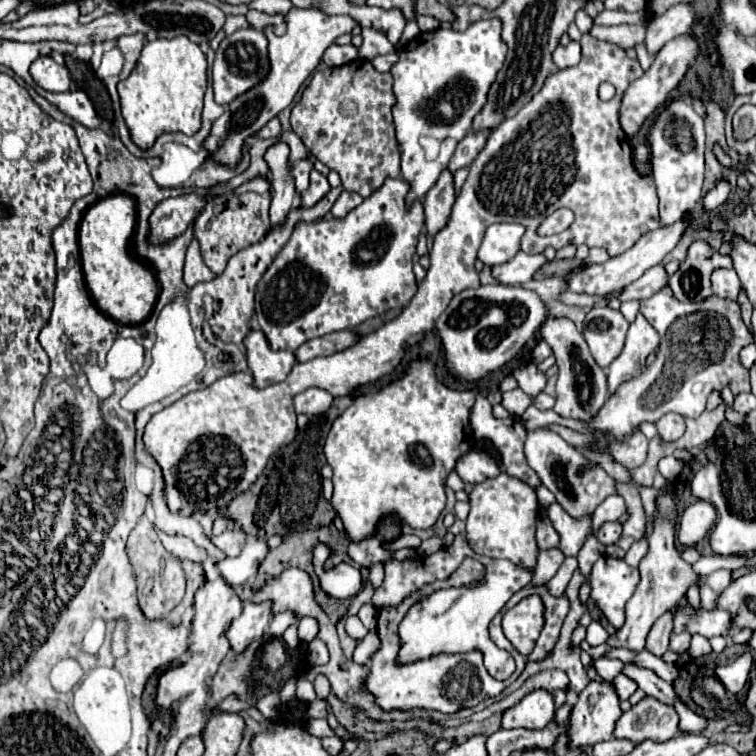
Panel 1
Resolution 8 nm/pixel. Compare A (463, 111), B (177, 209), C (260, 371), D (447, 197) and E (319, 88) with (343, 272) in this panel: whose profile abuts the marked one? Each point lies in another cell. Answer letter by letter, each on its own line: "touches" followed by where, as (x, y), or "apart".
A: touches (408, 191)
B: apart
C: touches (270, 343)
D: touches (424, 215)
E: touches (382, 185)

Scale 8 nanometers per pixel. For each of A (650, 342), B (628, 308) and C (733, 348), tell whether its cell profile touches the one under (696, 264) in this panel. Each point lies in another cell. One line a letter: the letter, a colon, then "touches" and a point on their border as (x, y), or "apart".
A: apart
B: apart
C: touches (686, 301)

